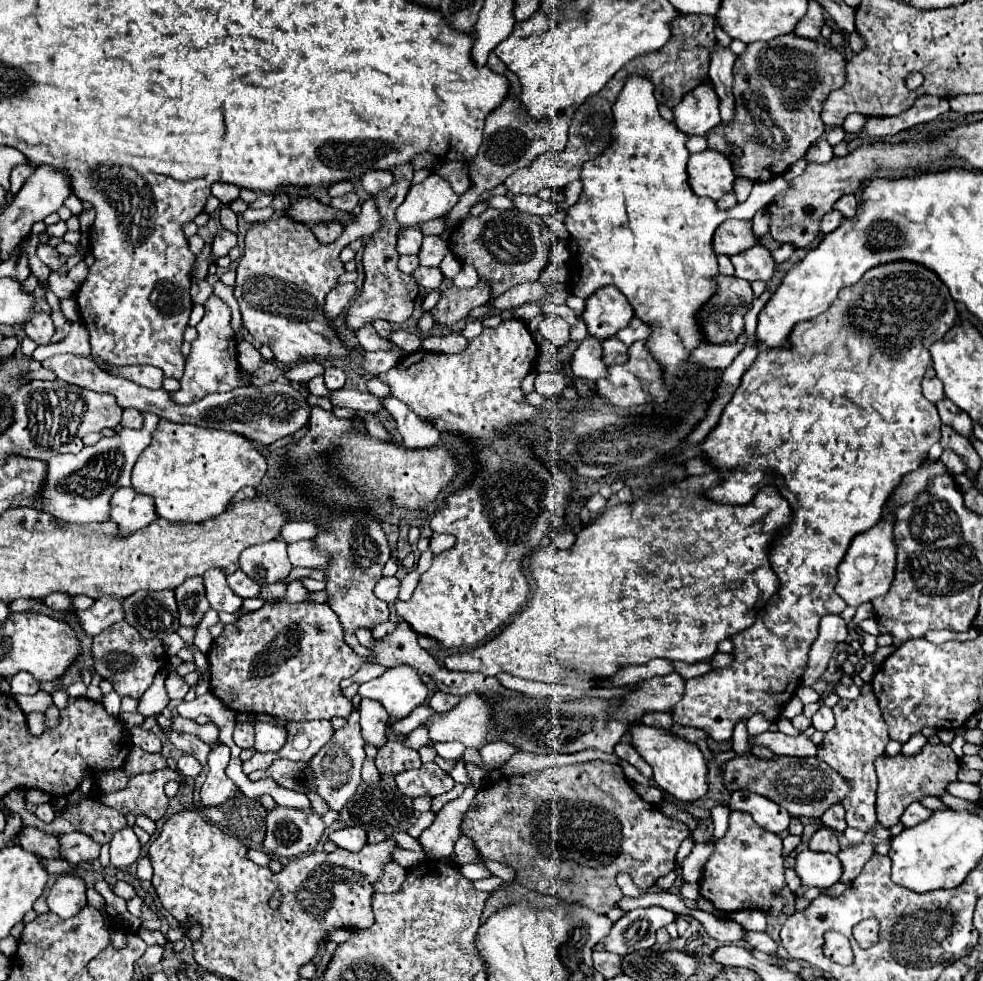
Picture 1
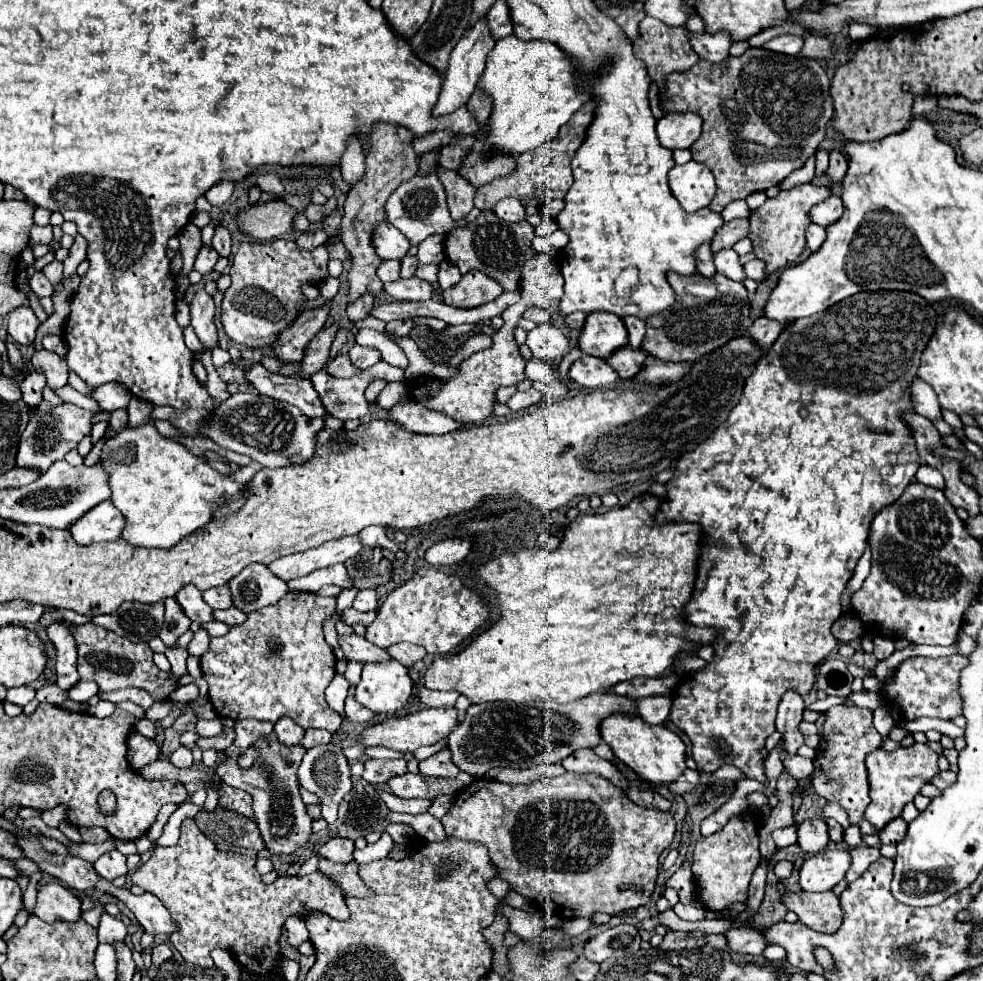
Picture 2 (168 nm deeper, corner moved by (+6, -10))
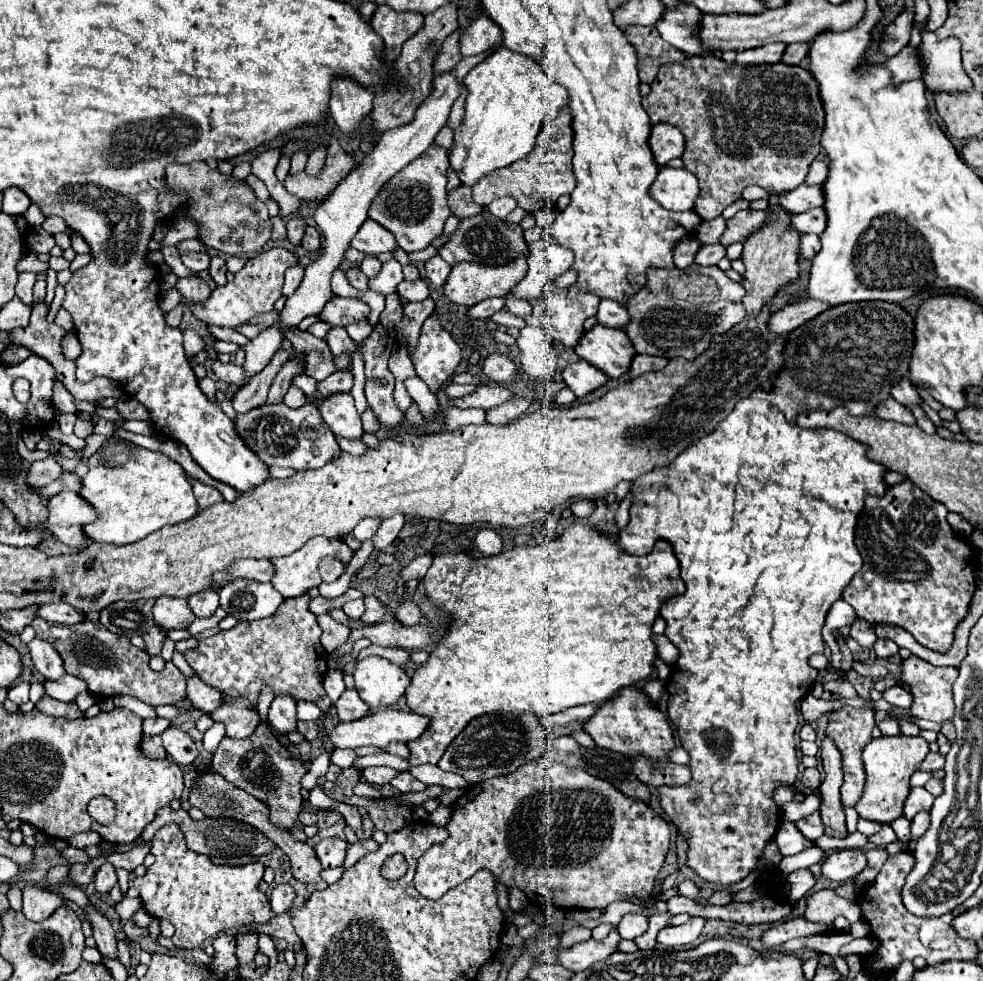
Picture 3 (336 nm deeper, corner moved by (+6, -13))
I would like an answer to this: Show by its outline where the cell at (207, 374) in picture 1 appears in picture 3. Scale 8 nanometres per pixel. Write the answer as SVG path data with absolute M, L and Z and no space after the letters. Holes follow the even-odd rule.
M180 279L176 283L178 291L192 303L192 305L198 305L198 303L204 303L208 301L208 295L210 295L210 287L202 281L202 279Z

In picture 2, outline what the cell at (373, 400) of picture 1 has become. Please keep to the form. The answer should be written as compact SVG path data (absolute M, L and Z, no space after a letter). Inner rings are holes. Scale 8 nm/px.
M250 364L246 368L246 380L258 390L258 394L294 404L306 416L324 416L324 406L320 404L320 398L316 396L310 380L272 374L262 364Z

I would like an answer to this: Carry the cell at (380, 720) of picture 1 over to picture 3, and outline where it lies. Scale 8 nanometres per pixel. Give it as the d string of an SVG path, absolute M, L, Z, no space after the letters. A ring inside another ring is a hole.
M346 689L334 707L336 707L340 721L356 721L356 719L368 715L368 705L360 699L356 689Z

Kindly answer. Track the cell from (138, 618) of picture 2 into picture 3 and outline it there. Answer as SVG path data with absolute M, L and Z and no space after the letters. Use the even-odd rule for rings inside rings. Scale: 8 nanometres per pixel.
M138 599L138 601L116 601L108 605L100 613L100 623L108 627L116 635L126 635L128 639L134 635L144 635L154 625L154 599Z

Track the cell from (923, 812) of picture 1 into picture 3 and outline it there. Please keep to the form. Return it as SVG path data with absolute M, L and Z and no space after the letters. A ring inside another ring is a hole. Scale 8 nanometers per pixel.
M882 825L882 829L876 835L872 835L868 841L874 843L876 847L886 847L888 843L898 841L898 837L896 837L896 833L894 833L894 829L890 825Z

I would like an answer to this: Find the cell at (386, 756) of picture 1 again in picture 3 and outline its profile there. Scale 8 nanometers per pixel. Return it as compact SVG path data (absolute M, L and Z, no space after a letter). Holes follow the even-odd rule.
M366 767L362 771L362 777L366 779L366 783L376 785L376 787L390 783L390 779L394 779L396 775L398 775L398 771L392 767Z

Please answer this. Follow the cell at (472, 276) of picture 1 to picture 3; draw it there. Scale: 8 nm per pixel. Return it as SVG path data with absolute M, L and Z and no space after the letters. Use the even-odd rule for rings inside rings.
M434 255L430 261L426 261L426 277L430 279L430 283L434 287L442 287L450 275L452 267L440 257L440 255Z

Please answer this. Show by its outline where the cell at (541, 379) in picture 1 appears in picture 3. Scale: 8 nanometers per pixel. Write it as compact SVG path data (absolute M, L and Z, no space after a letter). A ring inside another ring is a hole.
M512 397L510 401L506 401L506 403L490 409L490 411L486 413L486 421L492 423L492 425L510 423L512 419L524 415L526 409L530 407L530 403L532 403L532 401L528 401L528 399L524 399L524 397Z

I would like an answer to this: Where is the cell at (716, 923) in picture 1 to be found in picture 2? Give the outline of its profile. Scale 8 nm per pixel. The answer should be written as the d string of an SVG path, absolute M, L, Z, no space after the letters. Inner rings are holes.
M752 926L728 930L726 938L728 938L730 948L740 954L762 954L762 950L768 946L764 932L760 932L758 928L752 928Z

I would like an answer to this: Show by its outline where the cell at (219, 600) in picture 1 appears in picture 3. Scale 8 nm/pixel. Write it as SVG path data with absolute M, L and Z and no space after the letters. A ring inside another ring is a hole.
M158 597L154 605L154 617L156 625L164 627L166 631L178 629L178 627L188 627L196 617L192 611L188 611L188 601L178 599L178 597Z

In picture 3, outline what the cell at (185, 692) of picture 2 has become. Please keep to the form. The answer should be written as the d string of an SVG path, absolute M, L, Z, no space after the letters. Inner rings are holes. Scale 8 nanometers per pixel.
M190 677L188 679L188 699L192 701L194 709L200 709L204 713L212 713L216 707L220 707L222 695L218 693L218 689L204 685L204 681L200 677Z

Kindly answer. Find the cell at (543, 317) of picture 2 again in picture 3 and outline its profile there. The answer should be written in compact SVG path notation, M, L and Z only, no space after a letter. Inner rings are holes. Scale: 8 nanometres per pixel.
M512 295L506 297L506 309L508 309L512 315L522 317L522 319L530 315L530 303L528 303L528 301L520 301L520 299L512 297Z

